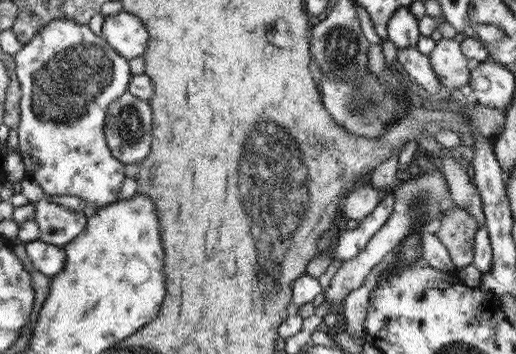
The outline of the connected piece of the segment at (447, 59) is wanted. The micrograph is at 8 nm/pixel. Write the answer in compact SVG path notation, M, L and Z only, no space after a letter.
M443 37L436 42L428 56L442 87L455 91L469 83L470 70L467 68L467 57L461 51L460 42L454 37Z

